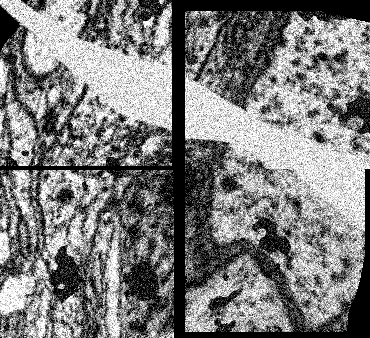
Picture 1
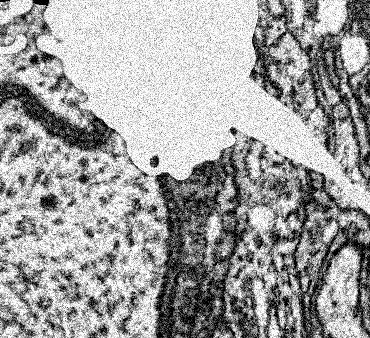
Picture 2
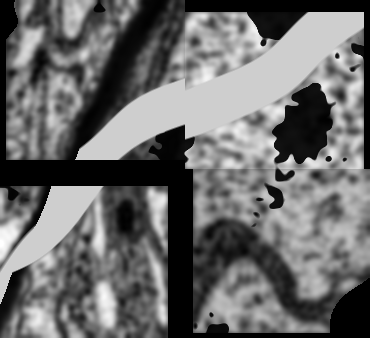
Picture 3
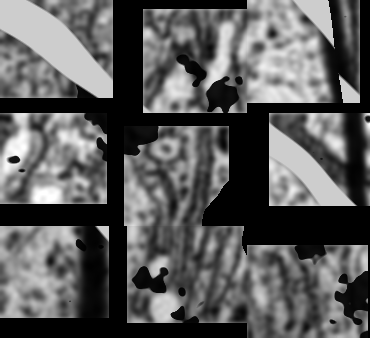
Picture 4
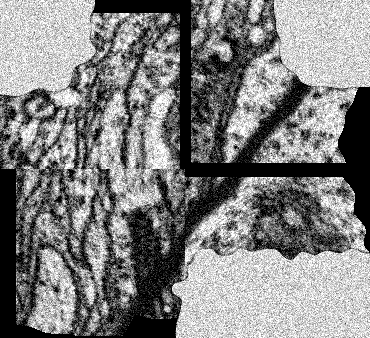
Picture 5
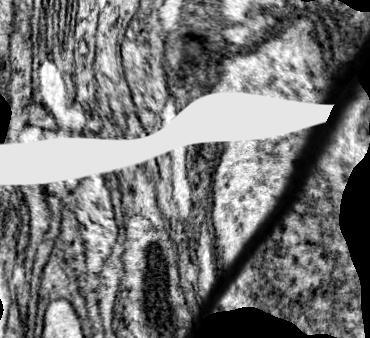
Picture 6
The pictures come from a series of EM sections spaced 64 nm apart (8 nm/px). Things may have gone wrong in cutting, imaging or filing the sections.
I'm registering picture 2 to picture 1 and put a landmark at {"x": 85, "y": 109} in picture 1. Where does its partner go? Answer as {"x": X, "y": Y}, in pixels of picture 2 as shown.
{"x": 292, "y": 233}

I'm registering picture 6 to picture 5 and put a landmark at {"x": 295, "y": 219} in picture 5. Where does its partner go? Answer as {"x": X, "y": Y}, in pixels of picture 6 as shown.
{"x": 298, "y": 241}

